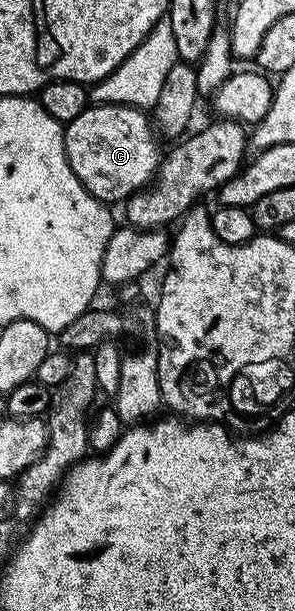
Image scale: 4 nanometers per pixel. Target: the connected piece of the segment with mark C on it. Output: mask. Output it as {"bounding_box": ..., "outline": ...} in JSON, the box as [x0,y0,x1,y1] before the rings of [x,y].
{"bounding_box":[65,104,160,203],"outline":[[[91,104],[65,126],[66,158],[80,183],[103,203],[125,202],[153,182],[160,164],[152,121],[143,110],[130,105]]]}

